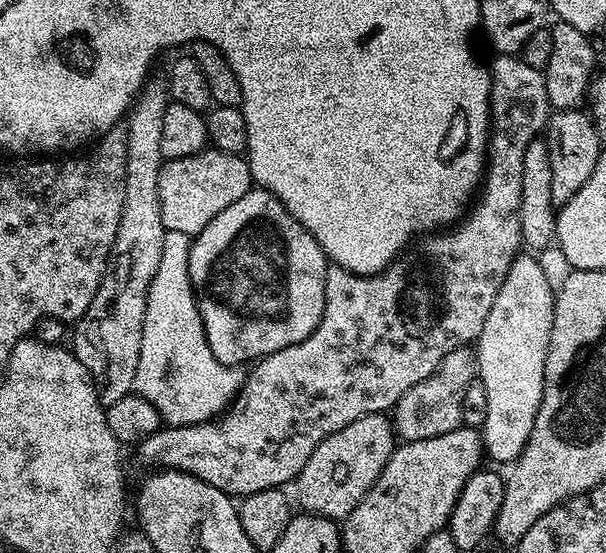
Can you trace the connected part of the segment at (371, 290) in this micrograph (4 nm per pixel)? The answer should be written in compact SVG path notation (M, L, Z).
M502 53L493 56L492 65L490 64L490 76L492 78L492 99L490 102L490 129L488 138L488 156L486 158L486 172L482 178L482 184L478 190L478 196L474 204L465 212L459 223L453 224L450 231L436 231L431 235L424 235L419 238L420 246L416 250L405 252L403 256L388 265L383 273L374 273L370 277L363 277L357 273L351 273L343 269L341 265L329 264L328 274L326 275L326 295L324 296L324 314L318 323L316 330L302 343L294 343L290 347L282 347L282 351L274 351L270 355L259 358L251 366L246 380L240 386L240 392L236 394L231 405L226 412L211 421L203 421L197 425L168 425L161 427L154 435L144 438L139 442L140 457L150 467L159 467L161 470L176 469L178 472L185 472L186 475L196 476L203 483L208 483L231 495L236 499L243 499L250 493L266 491L267 489L278 489L295 482L296 477L306 467L306 459L314 455L314 447L322 443L334 431L342 431L346 423L354 423L354 419L362 419L362 415L371 413L388 413L395 410L398 399L414 387L414 383L422 383L426 375L430 375L450 355L450 351L461 347L469 346L476 336L484 333L484 324L490 315L490 307L494 307L494 299L498 299L498 291L502 291L502 283L506 283L506 275L514 263L514 259L521 256L524 240L522 239L522 223L520 222L520 208L522 207L522 163L526 156L526 147L537 140L545 132L550 116L550 106L548 104L548 92L546 91L546 79L543 72L530 63L524 61L523 56L511 53Z

